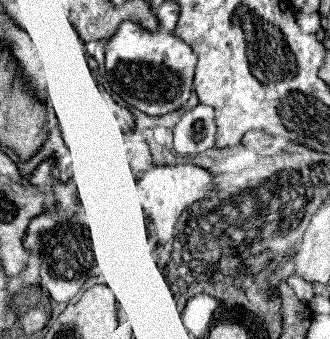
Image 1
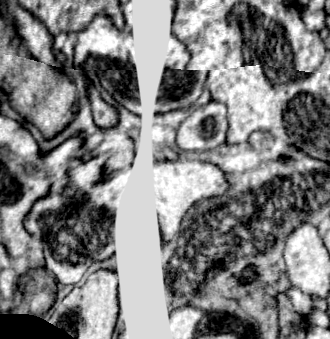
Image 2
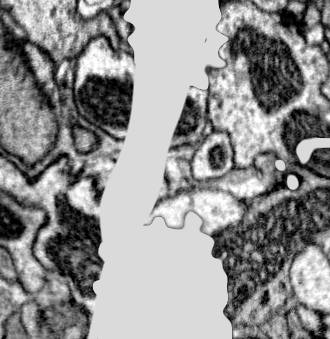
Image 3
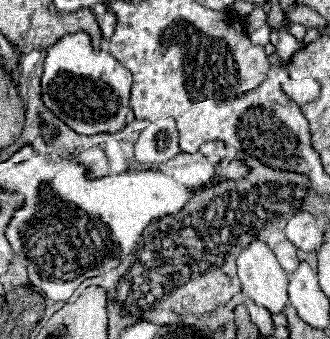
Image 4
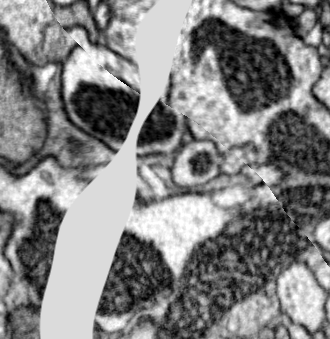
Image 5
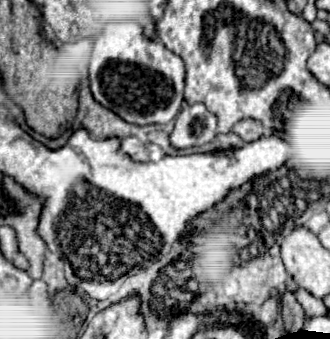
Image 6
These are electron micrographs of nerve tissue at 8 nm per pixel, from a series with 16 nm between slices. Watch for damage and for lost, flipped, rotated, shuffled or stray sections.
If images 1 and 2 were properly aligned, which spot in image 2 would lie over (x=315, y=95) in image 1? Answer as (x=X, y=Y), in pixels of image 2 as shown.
(x=323, y=98)

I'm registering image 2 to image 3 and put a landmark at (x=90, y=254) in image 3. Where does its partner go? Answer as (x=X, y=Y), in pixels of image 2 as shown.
(x=69, y=226)

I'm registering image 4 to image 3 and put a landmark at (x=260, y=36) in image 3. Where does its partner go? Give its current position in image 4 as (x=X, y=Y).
(x=198, y=31)

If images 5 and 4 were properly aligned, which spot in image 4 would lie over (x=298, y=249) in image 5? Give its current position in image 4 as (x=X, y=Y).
(x=258, y=229)

